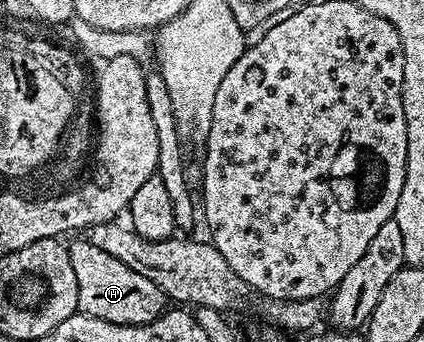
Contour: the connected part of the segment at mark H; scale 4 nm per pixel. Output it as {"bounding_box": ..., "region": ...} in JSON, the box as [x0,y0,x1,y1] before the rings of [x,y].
{"bounding_box":[67,239,163,324],"region":[[[91,239],[70,241],[67,253],[73,262],[73,274],[77,274],[77,298],[82,315],[96,316],[114,324],[148,324],[163,315],[163,291],[149,282],[149,278],[141,278],[141,274],[129,270],[129,266],[113,258],[113,254],[105,254]]]}

